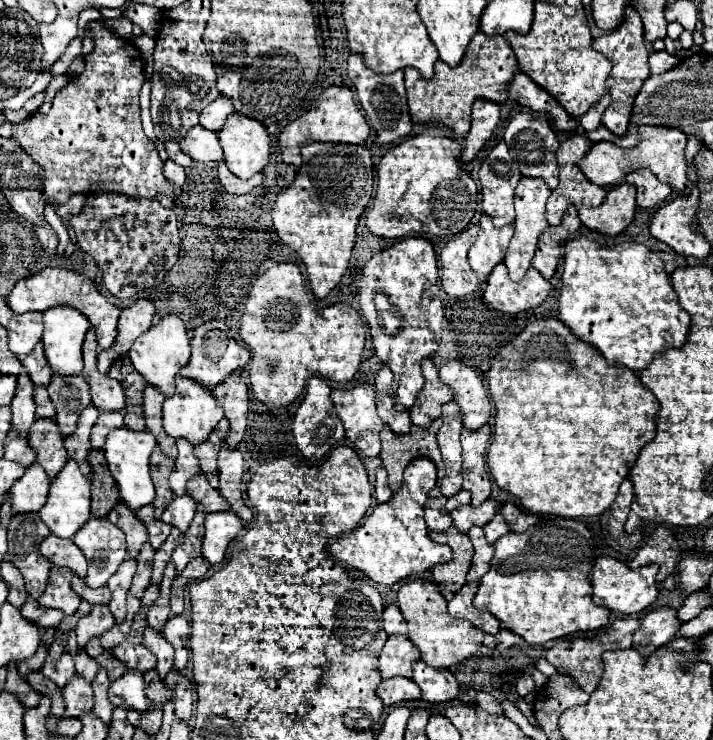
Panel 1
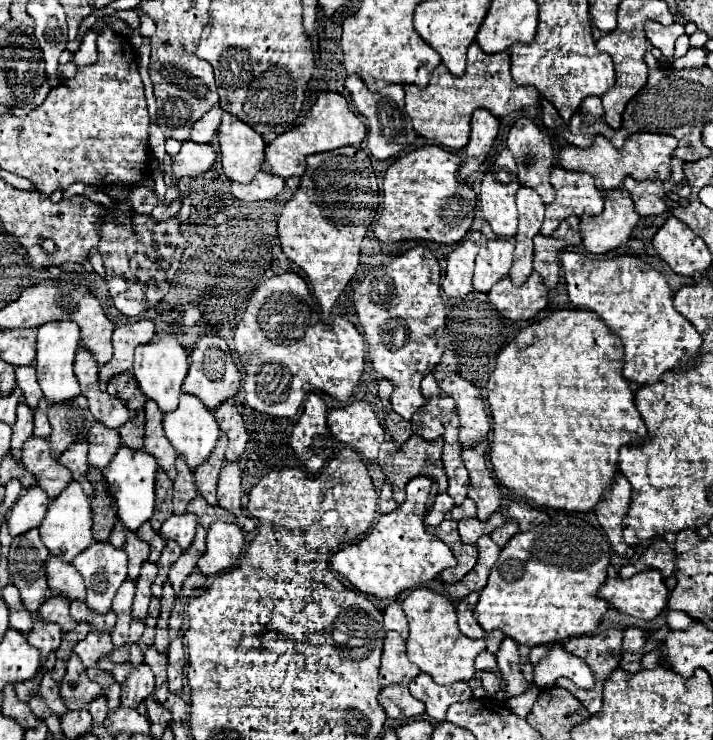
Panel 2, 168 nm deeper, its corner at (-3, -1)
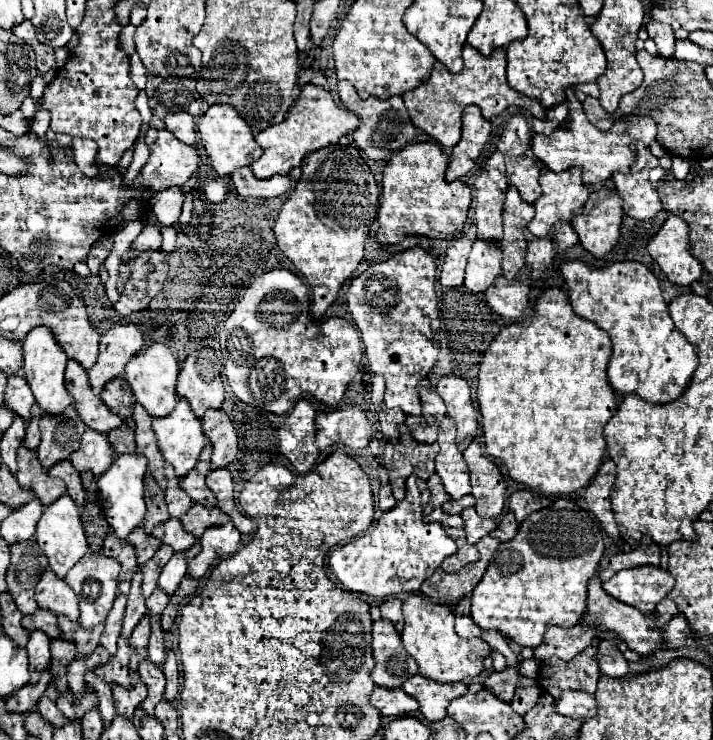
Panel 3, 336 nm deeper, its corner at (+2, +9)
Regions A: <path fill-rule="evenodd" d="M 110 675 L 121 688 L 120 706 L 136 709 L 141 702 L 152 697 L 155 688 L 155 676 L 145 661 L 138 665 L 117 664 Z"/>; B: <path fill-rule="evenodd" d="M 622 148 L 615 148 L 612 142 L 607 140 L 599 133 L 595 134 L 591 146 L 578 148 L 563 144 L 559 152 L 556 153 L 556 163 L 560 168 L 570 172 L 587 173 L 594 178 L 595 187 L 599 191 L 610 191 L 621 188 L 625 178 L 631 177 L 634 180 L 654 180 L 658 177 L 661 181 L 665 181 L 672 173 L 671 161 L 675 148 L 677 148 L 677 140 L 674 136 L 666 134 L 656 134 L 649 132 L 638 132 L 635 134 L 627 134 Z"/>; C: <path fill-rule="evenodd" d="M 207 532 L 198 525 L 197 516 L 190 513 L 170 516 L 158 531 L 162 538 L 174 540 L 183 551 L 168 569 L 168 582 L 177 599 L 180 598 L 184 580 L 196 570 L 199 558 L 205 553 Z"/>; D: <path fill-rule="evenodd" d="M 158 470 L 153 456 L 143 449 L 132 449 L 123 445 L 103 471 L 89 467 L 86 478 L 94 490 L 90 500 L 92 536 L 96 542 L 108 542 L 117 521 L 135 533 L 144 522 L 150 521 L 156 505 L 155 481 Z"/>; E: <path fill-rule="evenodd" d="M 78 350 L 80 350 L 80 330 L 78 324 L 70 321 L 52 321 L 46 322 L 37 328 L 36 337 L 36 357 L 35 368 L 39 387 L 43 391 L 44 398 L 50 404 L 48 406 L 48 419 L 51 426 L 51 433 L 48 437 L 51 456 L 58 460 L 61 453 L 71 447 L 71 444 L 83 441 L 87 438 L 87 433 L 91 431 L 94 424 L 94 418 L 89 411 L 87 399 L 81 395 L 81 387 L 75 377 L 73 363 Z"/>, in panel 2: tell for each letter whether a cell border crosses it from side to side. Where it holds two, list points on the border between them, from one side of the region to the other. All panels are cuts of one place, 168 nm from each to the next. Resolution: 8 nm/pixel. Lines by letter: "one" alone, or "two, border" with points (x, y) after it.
A: one
B: one
C: two, border (198, 525), (195, 528), (195, 534), (191, 543), (184, 552)
D: two, border (102, 471), (102, 476), (115, 502), (118, 520)
E: two, border (80, 395), (73, 399), (67, 399), (50, 405)

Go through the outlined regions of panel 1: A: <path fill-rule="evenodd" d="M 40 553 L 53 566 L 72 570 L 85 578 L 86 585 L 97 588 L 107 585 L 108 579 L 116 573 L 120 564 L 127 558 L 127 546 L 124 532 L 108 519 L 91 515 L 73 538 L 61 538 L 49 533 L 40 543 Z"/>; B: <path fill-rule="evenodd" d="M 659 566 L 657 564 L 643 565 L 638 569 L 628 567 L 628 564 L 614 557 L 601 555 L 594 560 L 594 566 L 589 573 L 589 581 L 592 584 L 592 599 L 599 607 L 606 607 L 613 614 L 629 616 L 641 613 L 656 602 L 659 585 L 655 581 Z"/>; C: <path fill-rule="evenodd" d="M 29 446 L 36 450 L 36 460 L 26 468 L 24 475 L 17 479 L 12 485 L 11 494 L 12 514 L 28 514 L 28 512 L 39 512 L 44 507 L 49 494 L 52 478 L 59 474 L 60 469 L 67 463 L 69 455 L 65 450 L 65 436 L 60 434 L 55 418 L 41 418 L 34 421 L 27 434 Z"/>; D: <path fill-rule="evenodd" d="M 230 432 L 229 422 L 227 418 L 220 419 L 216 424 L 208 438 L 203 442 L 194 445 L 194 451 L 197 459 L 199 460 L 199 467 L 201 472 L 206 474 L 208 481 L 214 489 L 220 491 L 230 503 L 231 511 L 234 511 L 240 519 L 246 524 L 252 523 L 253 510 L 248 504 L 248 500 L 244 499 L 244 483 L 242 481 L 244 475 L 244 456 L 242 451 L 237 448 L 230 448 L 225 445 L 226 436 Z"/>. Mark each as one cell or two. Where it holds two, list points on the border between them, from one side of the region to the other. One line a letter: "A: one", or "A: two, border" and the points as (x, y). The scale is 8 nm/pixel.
A: two, border (73, 538), (73, 543), (83, 553), (86, 561), (85, 577)
B: one
C: two, border (36, 459), (43, 470), (50, 480)
D: two, border (224, 445), (217, 454), (217, 490)

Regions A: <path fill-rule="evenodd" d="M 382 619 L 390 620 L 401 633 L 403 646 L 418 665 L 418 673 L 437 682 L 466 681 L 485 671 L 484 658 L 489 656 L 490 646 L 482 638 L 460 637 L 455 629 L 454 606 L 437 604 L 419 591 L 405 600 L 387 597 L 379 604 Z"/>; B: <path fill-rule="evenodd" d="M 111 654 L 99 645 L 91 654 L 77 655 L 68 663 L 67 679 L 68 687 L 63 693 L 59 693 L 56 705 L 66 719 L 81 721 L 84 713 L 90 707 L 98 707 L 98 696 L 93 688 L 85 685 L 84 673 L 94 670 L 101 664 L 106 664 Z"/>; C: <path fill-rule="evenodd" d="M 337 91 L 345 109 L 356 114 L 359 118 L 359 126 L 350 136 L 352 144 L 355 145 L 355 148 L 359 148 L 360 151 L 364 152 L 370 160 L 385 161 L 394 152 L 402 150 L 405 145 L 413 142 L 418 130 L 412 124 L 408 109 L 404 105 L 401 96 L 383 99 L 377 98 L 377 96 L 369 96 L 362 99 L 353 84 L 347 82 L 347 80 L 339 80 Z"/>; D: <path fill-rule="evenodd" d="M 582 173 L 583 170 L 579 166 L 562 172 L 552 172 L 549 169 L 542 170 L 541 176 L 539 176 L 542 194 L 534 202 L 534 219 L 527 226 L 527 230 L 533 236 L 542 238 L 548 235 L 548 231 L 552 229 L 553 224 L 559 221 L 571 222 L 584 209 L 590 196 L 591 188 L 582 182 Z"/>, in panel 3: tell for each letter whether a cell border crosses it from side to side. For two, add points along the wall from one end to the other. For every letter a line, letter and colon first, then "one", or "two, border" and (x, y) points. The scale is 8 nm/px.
A: two, border (403, 601), (401, 607), (403, 618), (401, 632)
B: two, border (85, 685), (79, 697), (68, 687)
C: one
D: one

